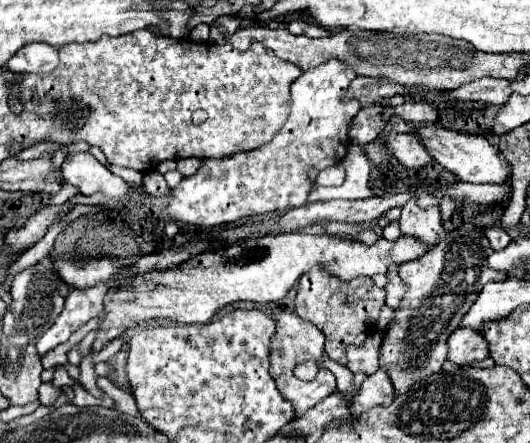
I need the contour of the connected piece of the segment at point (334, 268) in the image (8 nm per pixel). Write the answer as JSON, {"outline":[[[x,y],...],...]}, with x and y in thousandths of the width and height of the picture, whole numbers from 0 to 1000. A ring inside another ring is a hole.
{"outline":[[[575,526],[477,535],[406,571],[375,571],[345,598],[315,612],[243,625],[243,643],[232,643],[221,652],[221,661],[206,661],[198,675],[198,702],[191,707],[198,720],[187,743],[198,743],[206,765],[213,765],[255,738],[258,725],[311,720],[326,729],[379,734],[394,729],[413,698],[447,679],[519,684],[534,675],[557,648],[564,625],[587,612],[594,598],[606,598],[621,621],[643,634],[662,634],[681,621],[704,625],[711,616],[730,616],[742,598],[783,589],[806,567],[809,553],[768,530],[757,530],[749,544],[726,544],[715,535],[704,553],[658,544],[651,535]]]}

